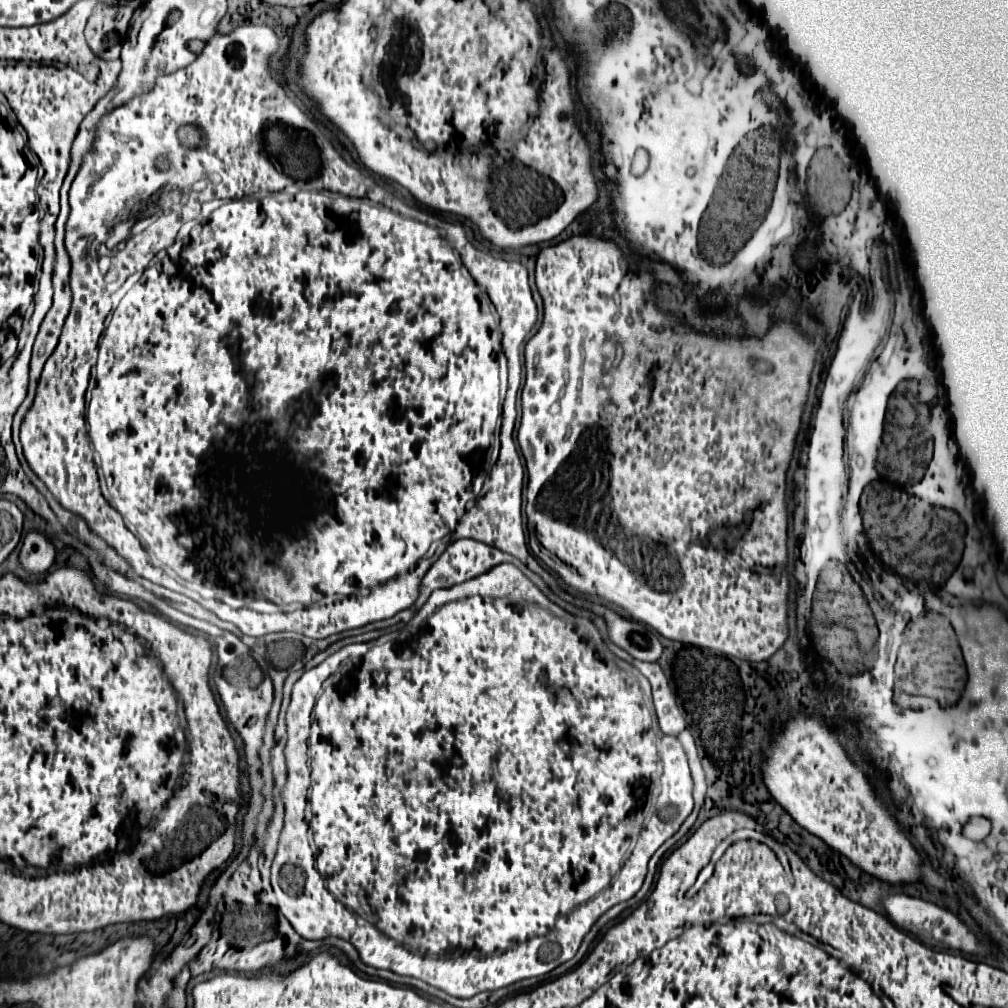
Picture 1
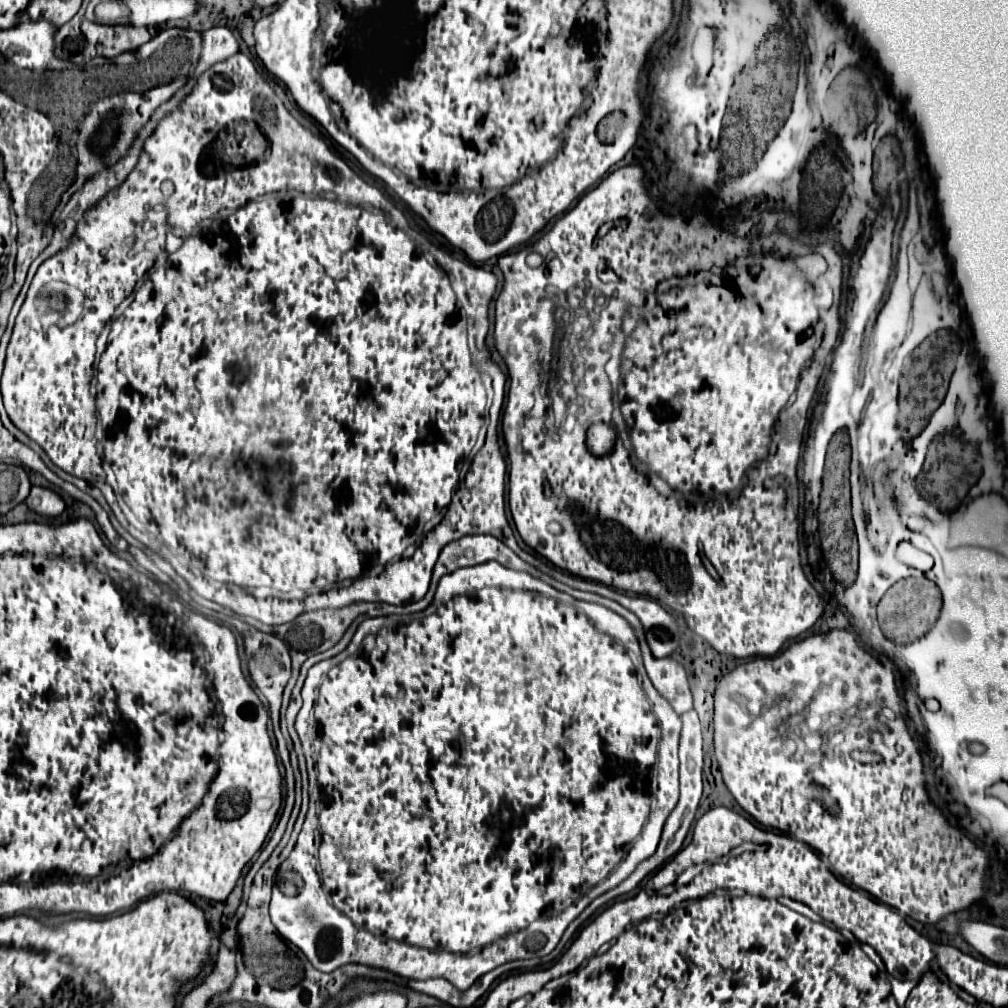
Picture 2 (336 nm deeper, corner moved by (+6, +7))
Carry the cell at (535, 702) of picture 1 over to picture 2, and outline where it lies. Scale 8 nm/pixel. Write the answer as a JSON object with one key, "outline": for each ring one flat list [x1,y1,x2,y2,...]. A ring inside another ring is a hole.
{"outline":[[496,561,478,565,478,567,466,567,462,571,454,571,450,575,444,575,438,583,438,591,432,599,432,603,420,611,420,613,412,613,412,615,386,615,386,617,374,617,374,619,364,619,350,645,338,653,332,659,320,661,314,667,310,667,308,677,304,681,302,687,302,699,304,705,300,709,300,715,296,717,296,731,300,737,304,755,306,758,306,766,309,778,309,807,306,814,304,824,296,841,294,851,290,853,290,857,278,867,276,873,276,881,274,881,274,891,272,891,272,901,270,901,270,917,274,927,278,929,278,933,288,939,290,943,294,943,306,957,308,961,324,973,330,973,346,963,366,963,372,967,380,967,380,969,388,969,392,973,398,973,402,977,410,977,410,979,430,979,430,977,444,977,448,979,454,987,458,987,460,991,466,991,472,987,472,983,482,977,484,973,496,969,502,963,508,961,516,961,516,959,532,959,532,957,544,957,548,955,560,941,564,929,602,893,614,889,616,885,620,885,644,859,652,857,660,835,662,835,662,827,666,817,670,815,670,811,676,807,679,800,679,742,682,730,682,720,680,715,676,715,672,711,672,707,660,699,660,695,656,693,656,713,650,707,650,701,646,699,646,695,650,695,650,691,656,691,654,685,650,681,647,673,642,675,642,683,646,683,646,691,642,687,642,683,638,683,638,677,634,675,634,663,638,663,638,667,644,667,642,652,637,637,634,637,632,626,624,617,616,614,610,609,595,604,594,601,576,601,574,597,556,591,554,587,550,587,548,583,544,583,538,577,532,577,524,571,516,571,516,569,508,569,504,565,498,565]]}

